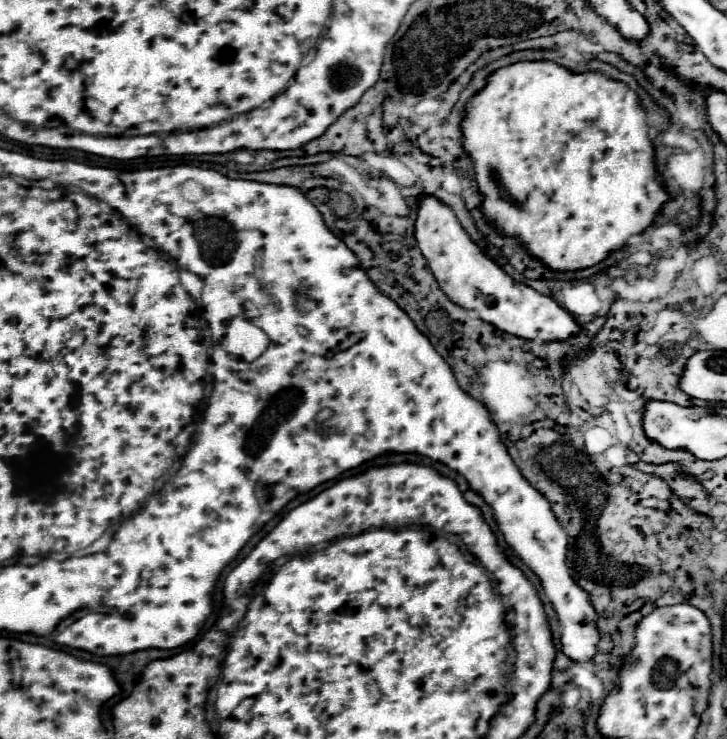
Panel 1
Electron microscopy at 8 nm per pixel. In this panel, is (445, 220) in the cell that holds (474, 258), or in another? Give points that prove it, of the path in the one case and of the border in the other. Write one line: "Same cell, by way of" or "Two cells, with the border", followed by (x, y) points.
Same cell, by way of (460, 238)

